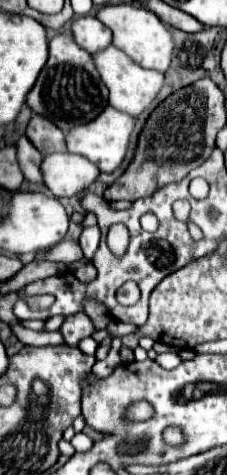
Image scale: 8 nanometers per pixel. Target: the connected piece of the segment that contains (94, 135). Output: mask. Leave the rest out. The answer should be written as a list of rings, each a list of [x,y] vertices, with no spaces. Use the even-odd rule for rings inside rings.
[[[107,107],[105,113],[101,113],[97,119],[85,123],[85,125],[77,125],[67,133],[67,147],[69,153],[77,153],[87,157],[89,161],[97,163],[97,167],[103,173],[113,173],[115,169],[119,169],[119,165],[123,163],[123,157],[129,149],[129,141],[131,141],[131,133],[135,129],[135,119],[127,113],[121,113],[113,107]]]

